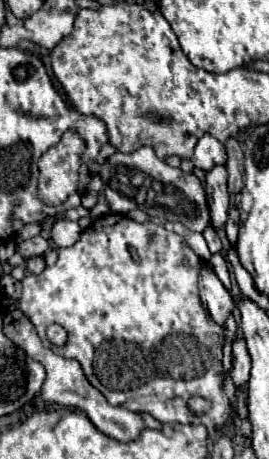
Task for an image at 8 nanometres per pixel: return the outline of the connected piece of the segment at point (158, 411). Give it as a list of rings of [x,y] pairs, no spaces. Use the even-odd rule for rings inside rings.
[[[108,212],[106,216],[102,218],[96,218],[92,222],[90,228],[86,228],[80,236],[80,240],[70,246],[70,248],[60,248],[58,250],[58,260],[54,266],[48,266],[44,268],[42,274],[30,274],[22,280],[22,296],[20,296],[20,310],[30,318],[30,322],[34,324],[42,344],[48,348],[52,348],[56,354],[64,356],[64,358],[74,358],[80,362],[86,378],[90,380],[90,384],[94,388],[98,388],[106,400],[114,406],[122,406],[126,402],[128,410],[132,412],[148,412],[152,414],[156,420],[160,420],[162,424],[204,424],[208,430],[212,428],[220,428],[226,424],[226,420],[230,418],[230,400],[224,396],[222,392],[222,346],[224,346],[224,330],[220,326],[214,326],[214,322],[210,322],[210,316],[206,316],[204,308],[202,308],[202,302],[198,298],[198,280],[200,280],[200,272],[202,272],[202,258],[194,254],[194,250],[186,244],[186,240],[180,236],[180,234],[174,234],[174,232],[168,232],[162,224],[154,224],[154,222],[134,222],[132,218],[128,216],[122,216],[122,214],[116,214],[116,212]],[[184,258],[188,258],[190,266],[186,268],[184,266]],[[50,324],[60,324],[66,328],[68,332],[68,340],[64,346],[54,346],[48,342],[46,338],[46,328]],[[194,396],[200,396],[200,398],[206,398],[210,400],[210,410],[204,412],[204,414],[194,414],[188,406],[190,398]]]

